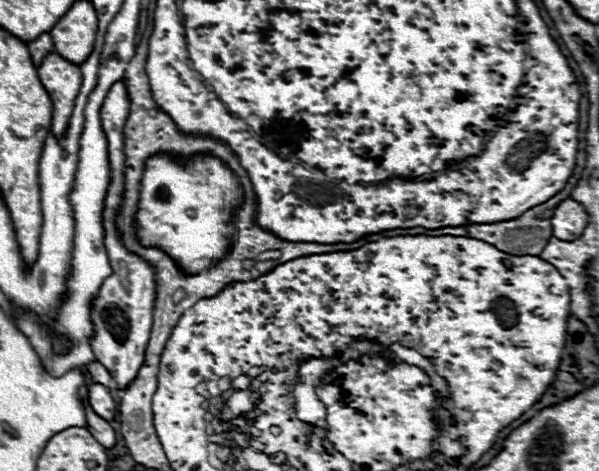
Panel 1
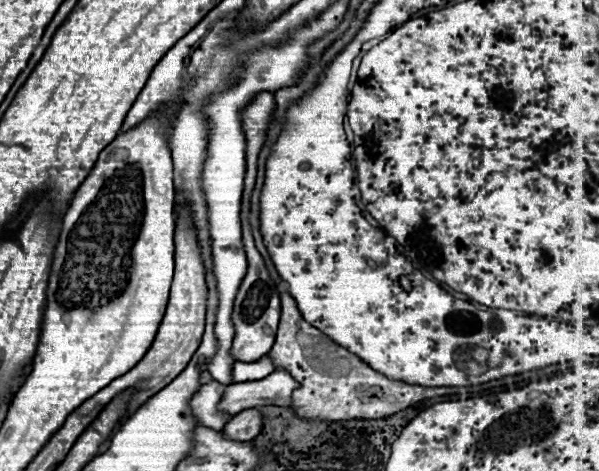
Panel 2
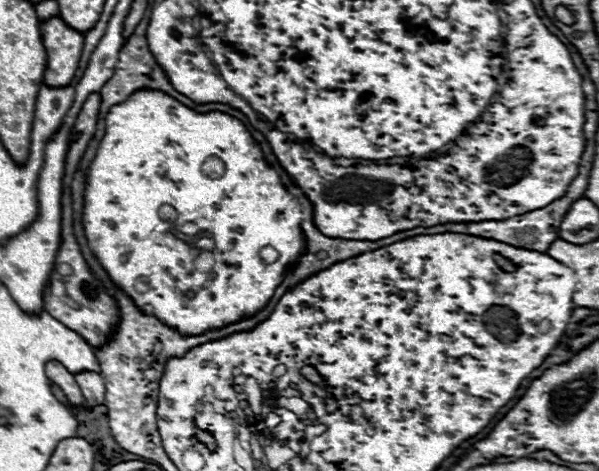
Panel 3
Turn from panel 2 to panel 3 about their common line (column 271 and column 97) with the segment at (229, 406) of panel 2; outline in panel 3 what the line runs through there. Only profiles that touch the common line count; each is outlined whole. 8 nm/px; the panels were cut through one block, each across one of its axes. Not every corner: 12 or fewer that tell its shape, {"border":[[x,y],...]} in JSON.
{"border":[[96,372],[76,374],[88,406],[104,404],[104,380]]}

